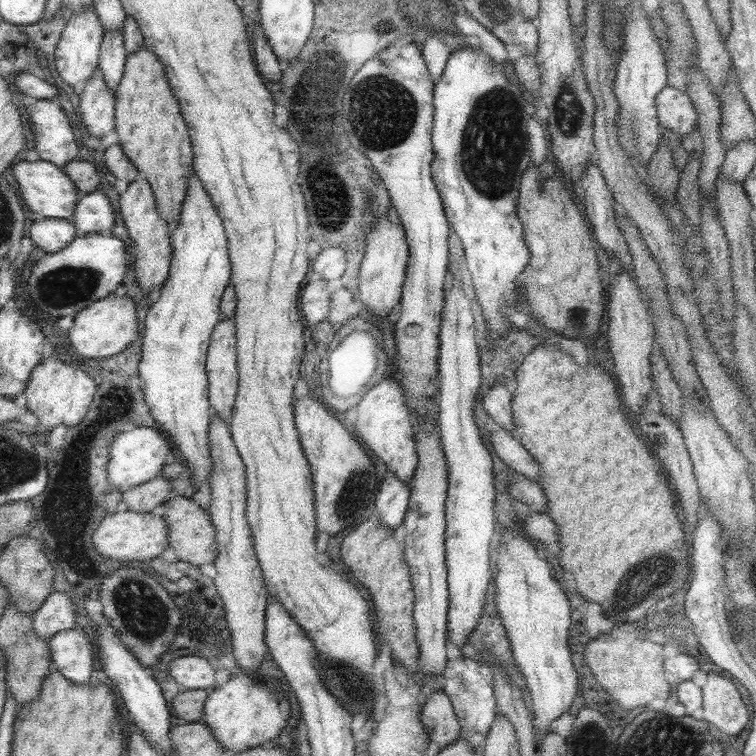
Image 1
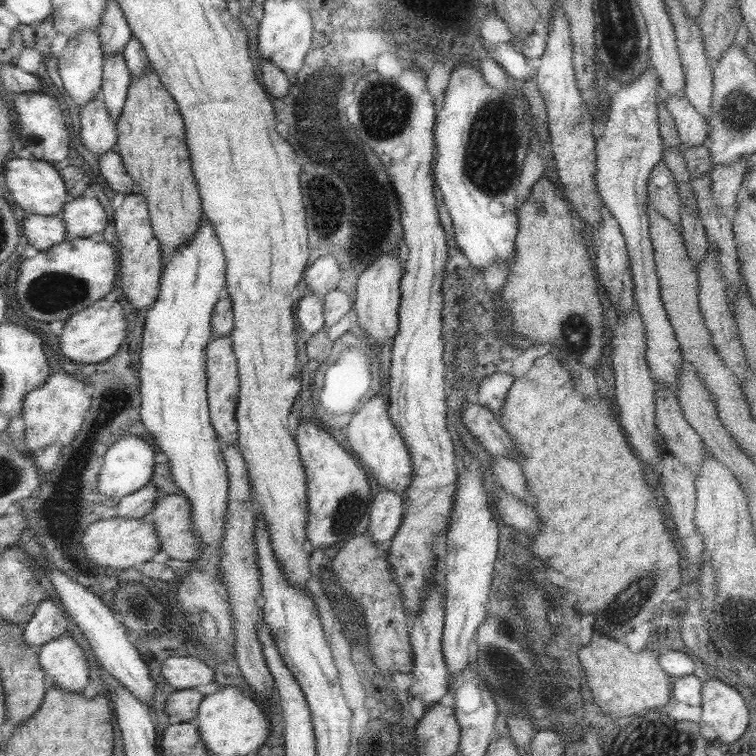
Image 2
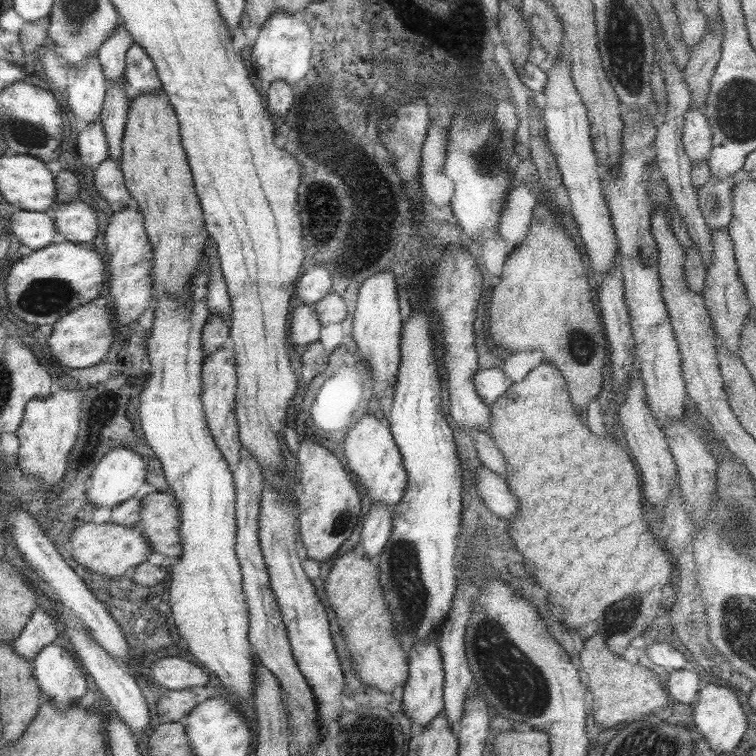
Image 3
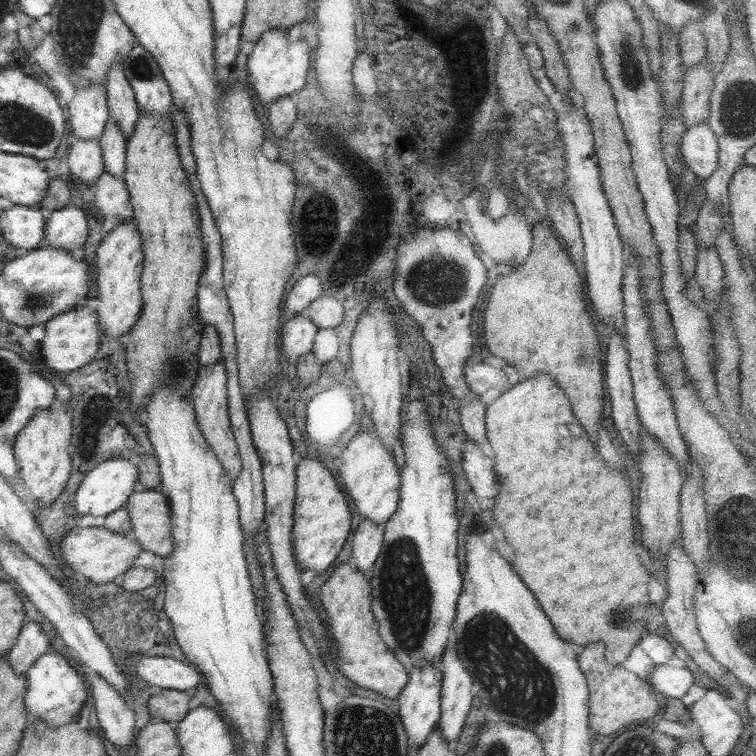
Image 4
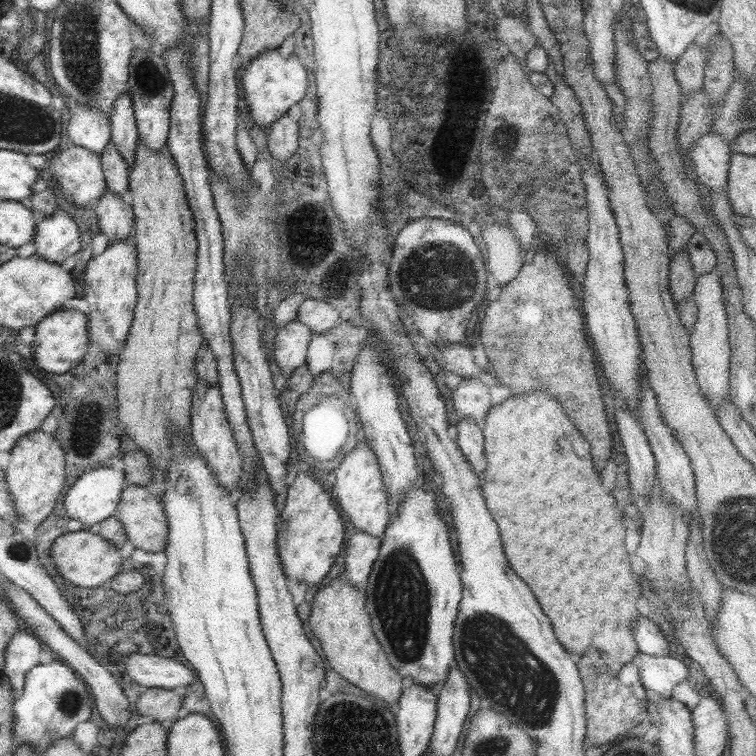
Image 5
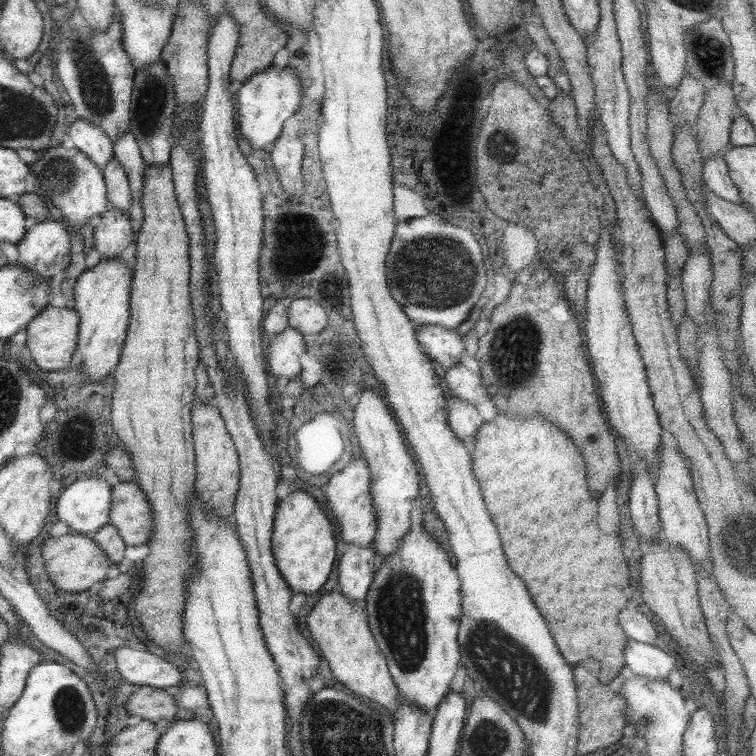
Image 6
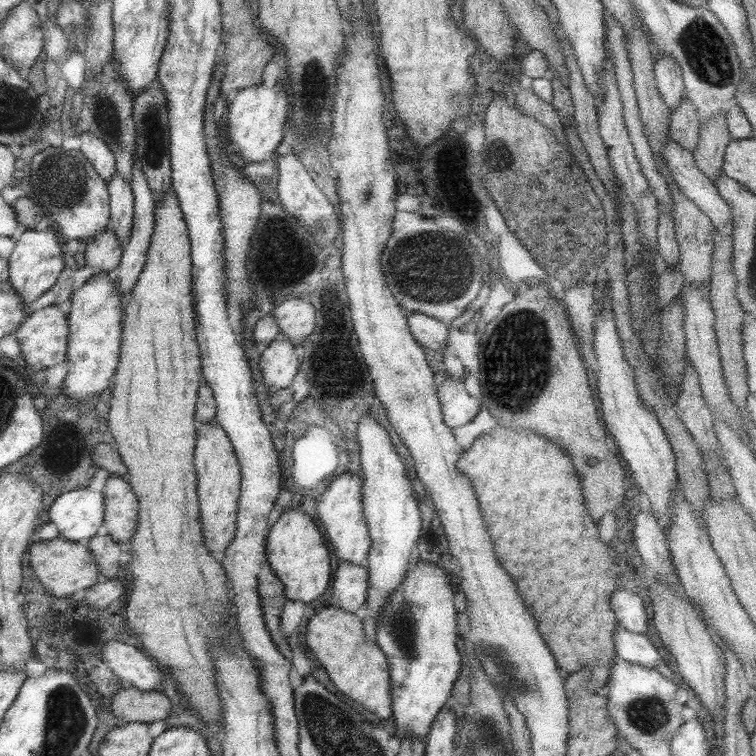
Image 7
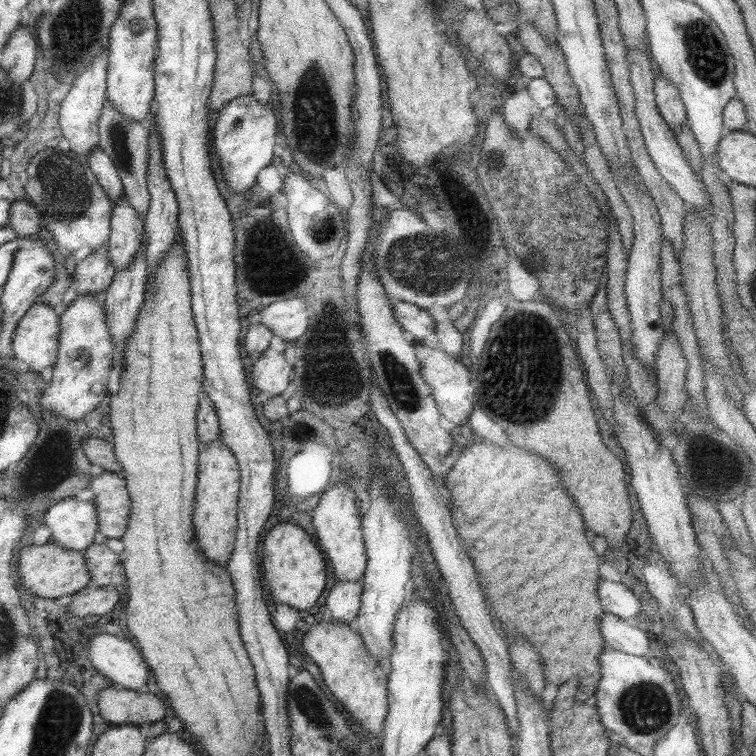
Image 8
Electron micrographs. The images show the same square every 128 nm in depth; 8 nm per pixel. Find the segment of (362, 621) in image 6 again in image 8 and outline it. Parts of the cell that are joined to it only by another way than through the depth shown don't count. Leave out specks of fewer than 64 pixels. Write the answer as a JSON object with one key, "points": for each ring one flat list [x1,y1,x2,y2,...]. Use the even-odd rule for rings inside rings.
{"points":[[323,618,307,629,301,644,303,652,319,668,323,686,329,690,329,694,353,718,353,725,356,722,362,732,374,739,383,728,387,710,387,678,378,660,373,660,365,652,363,641,353,626,331,623,328,618]]}

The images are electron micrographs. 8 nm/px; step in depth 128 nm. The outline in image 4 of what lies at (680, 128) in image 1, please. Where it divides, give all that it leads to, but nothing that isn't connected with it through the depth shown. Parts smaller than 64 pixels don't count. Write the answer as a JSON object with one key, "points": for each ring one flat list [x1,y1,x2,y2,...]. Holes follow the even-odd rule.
{"points":[[707,123,695,124,682,134,679,153,687,168,701,180,715,172,717,164,717,140]]}

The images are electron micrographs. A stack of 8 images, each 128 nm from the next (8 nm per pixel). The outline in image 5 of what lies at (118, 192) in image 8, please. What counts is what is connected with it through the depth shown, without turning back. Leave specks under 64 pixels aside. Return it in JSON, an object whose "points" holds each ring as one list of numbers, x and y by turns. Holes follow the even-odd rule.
{"points":[[71,103,70,118,65,135,69,144,101,154,110,140,110,124,106,116,91,111,87,105]]}

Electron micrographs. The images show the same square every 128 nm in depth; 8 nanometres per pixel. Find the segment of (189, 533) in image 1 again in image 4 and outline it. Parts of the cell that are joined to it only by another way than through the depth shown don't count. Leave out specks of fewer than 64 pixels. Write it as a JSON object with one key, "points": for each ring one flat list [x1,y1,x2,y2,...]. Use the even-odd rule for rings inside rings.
{"points":[[152,489,133,491,123,507,139,549,153,553,157,560,167,558,173,550,167,499]]}

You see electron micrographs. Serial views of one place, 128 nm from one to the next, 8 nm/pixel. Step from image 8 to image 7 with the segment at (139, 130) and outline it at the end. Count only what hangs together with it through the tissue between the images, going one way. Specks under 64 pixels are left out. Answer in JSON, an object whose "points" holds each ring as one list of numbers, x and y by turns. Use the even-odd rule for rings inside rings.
{"points":[[112,56,103,65,101,74,91,79,84,79,76,89,74,108,76,110,74,114,79,122,78,128,83,128,95,138,99,138,110,149,111,154,114,154,116,172,129,183,133,161,136,158,135,125,131,116,132,100,119,79,119,69]]}

